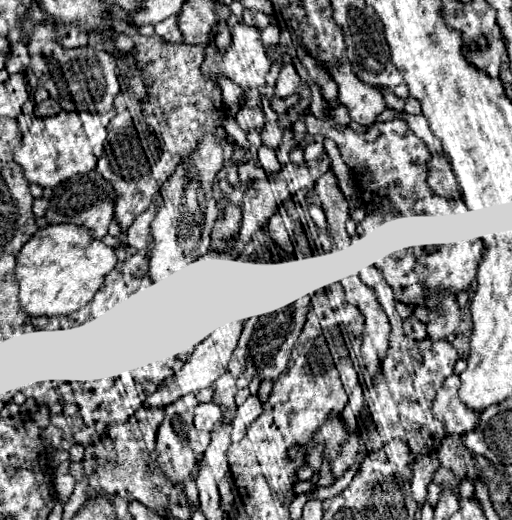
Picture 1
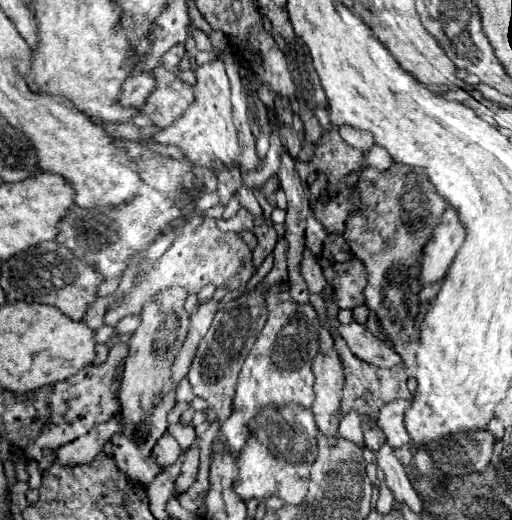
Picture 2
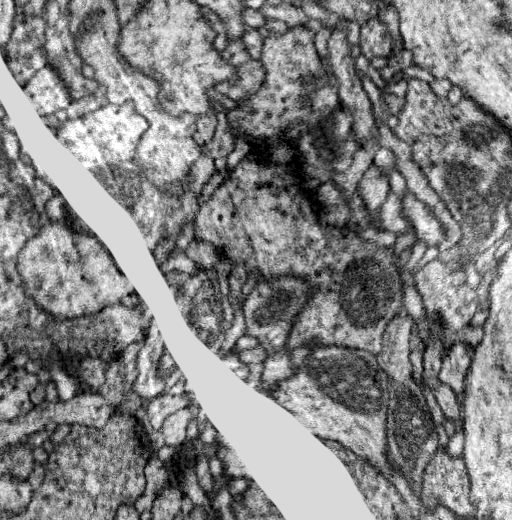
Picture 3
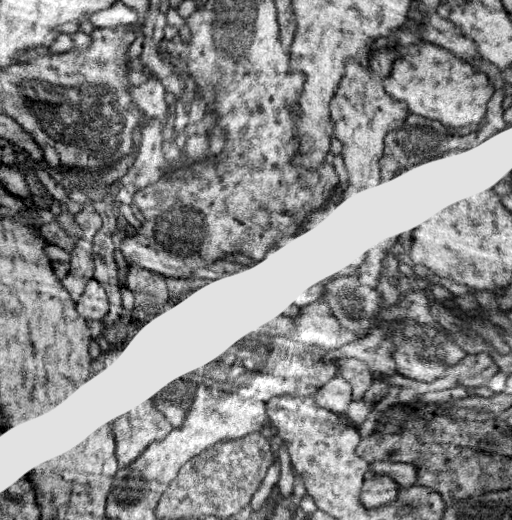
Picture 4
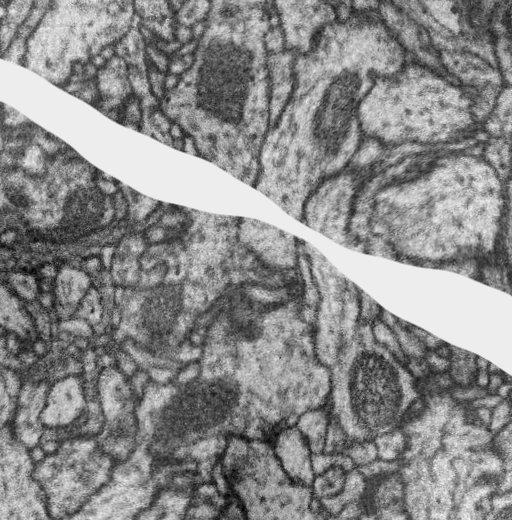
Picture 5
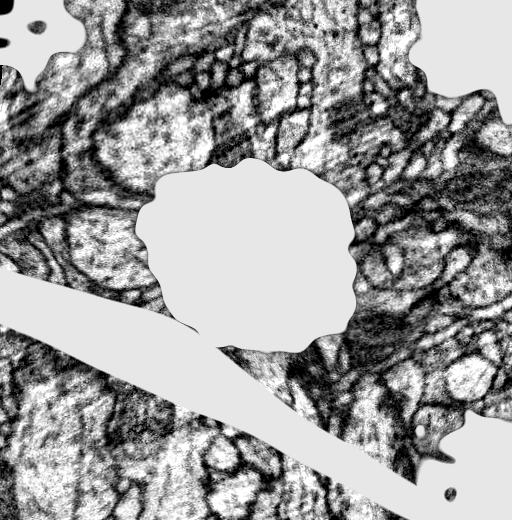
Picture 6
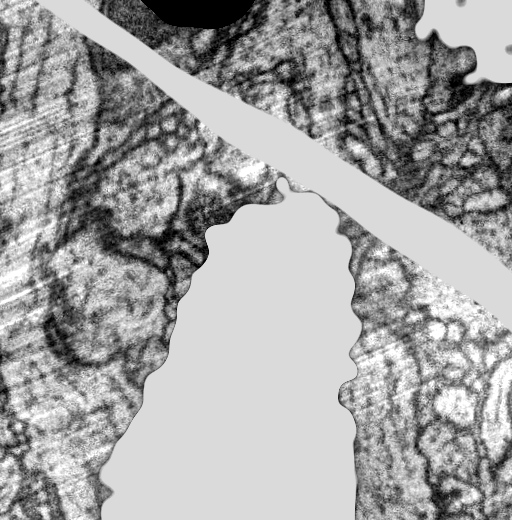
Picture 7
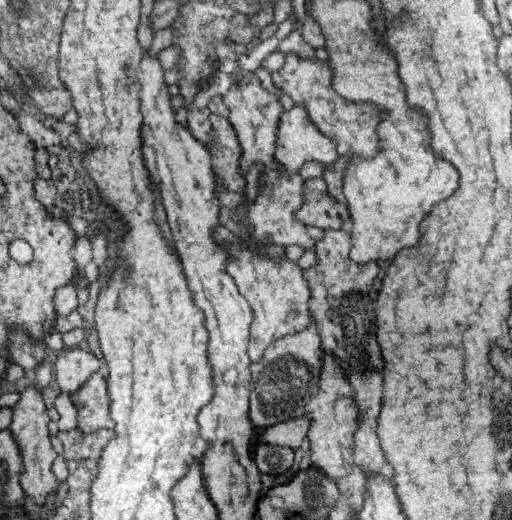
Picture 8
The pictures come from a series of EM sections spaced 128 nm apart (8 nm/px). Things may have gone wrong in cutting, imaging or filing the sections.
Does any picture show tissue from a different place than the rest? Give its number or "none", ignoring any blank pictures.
none

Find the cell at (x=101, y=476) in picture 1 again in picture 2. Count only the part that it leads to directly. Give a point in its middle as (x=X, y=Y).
(x=86, y=511)

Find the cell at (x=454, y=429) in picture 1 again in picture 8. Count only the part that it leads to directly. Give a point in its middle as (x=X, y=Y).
(x=73, y=366)

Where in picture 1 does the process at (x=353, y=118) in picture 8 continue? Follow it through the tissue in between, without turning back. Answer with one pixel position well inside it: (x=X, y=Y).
(x=56, y=149)

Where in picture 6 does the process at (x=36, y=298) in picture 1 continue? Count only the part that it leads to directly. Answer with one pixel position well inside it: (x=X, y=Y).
(x=124, y=248)

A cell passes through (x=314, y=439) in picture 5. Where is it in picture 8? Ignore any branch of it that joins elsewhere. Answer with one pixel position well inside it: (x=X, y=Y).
(x=288, y=434)

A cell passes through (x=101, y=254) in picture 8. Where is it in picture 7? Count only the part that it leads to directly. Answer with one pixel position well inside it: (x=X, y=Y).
(x=384, y=282)

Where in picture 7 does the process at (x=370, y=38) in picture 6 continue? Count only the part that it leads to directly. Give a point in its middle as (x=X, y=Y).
(x=340, y=12)

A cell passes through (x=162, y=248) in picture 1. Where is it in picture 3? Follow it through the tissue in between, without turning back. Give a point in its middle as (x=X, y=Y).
(x=197, y=321)

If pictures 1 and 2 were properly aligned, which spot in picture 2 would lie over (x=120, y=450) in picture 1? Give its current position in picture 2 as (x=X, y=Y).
(x=80, y=491)

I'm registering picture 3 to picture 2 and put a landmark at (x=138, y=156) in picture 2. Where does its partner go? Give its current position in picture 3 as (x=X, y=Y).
(x=190, y=107)

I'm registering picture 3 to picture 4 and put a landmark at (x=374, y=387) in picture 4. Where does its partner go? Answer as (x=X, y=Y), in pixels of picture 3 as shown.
(x=142, y=423)

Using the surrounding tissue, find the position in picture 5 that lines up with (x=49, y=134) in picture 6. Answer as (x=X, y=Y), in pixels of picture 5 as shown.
(x=508, y=91)

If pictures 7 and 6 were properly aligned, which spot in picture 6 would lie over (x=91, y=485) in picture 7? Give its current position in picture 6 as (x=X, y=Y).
(x=52, y=476)

